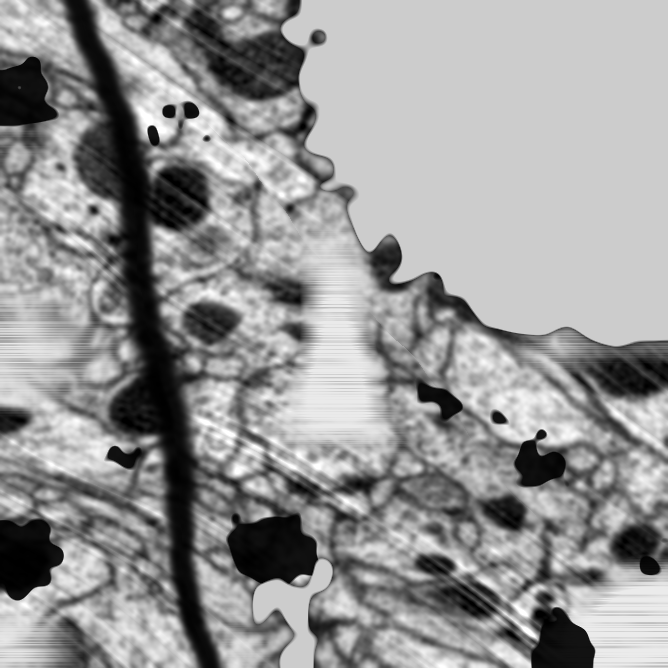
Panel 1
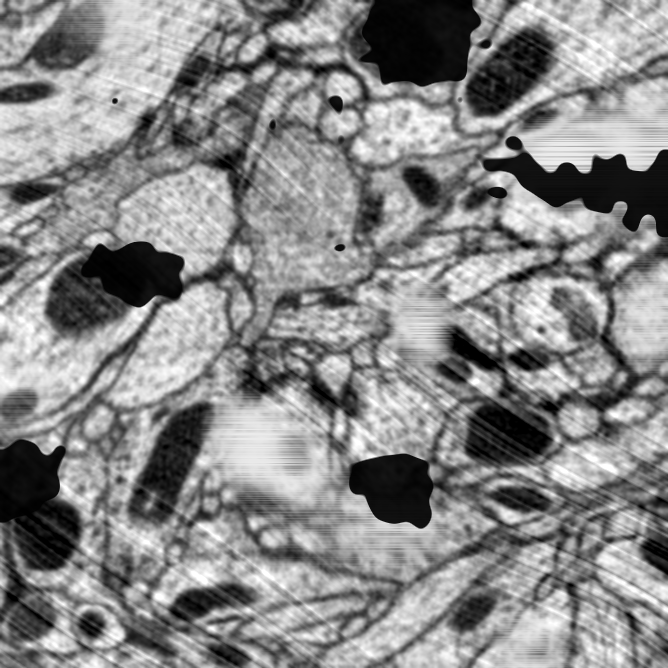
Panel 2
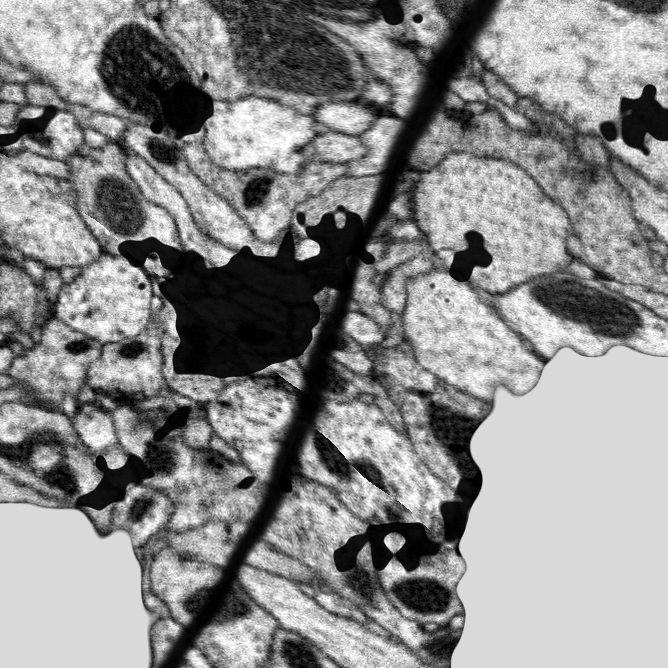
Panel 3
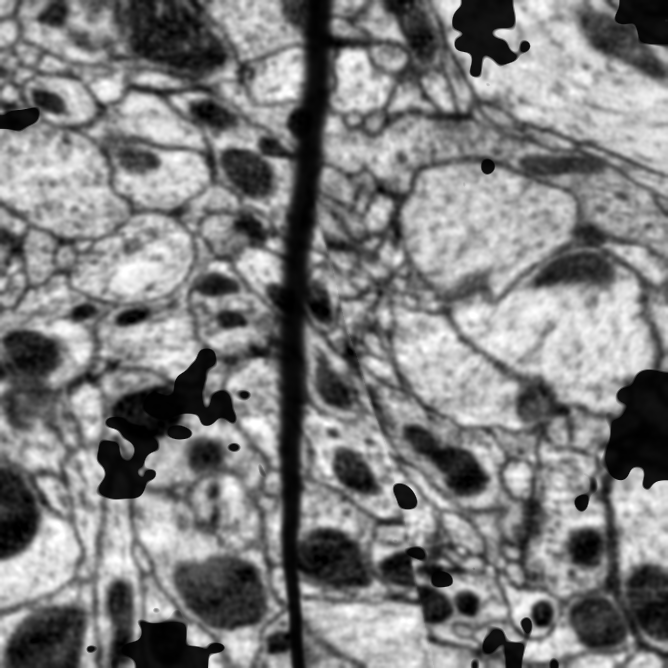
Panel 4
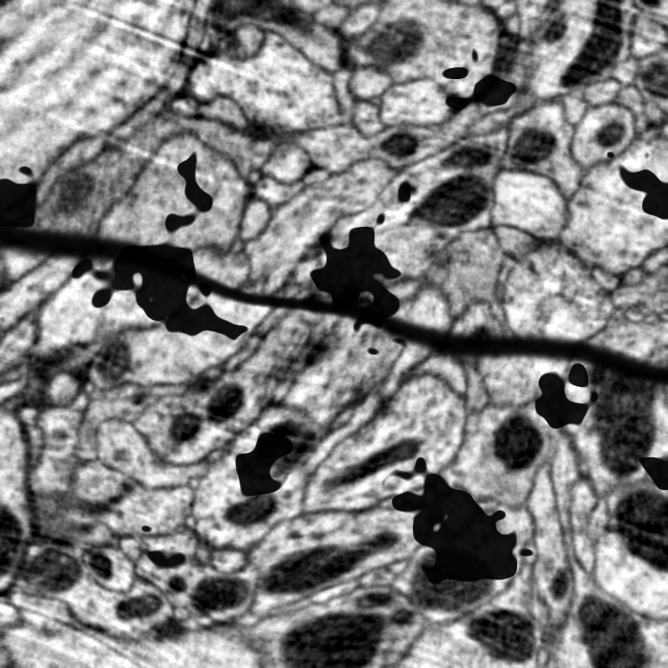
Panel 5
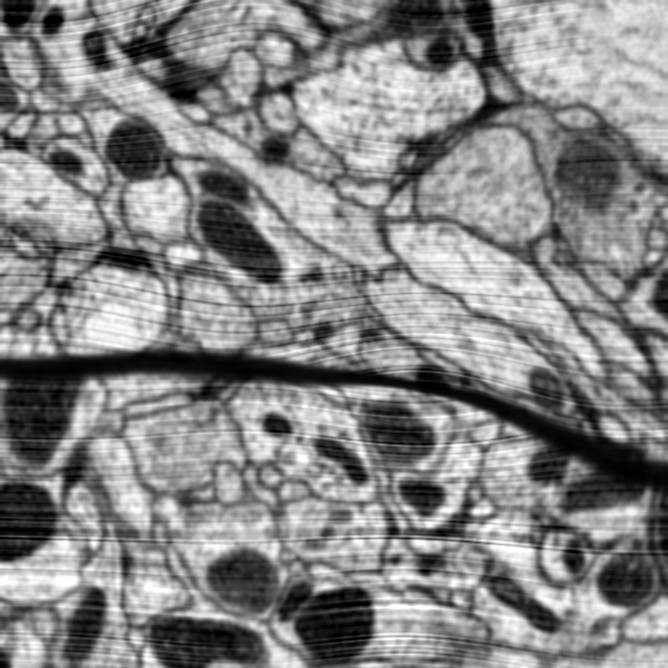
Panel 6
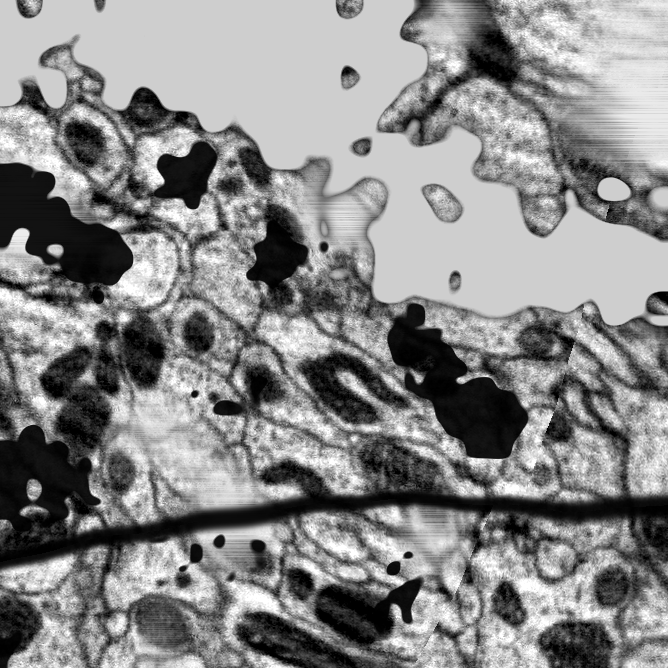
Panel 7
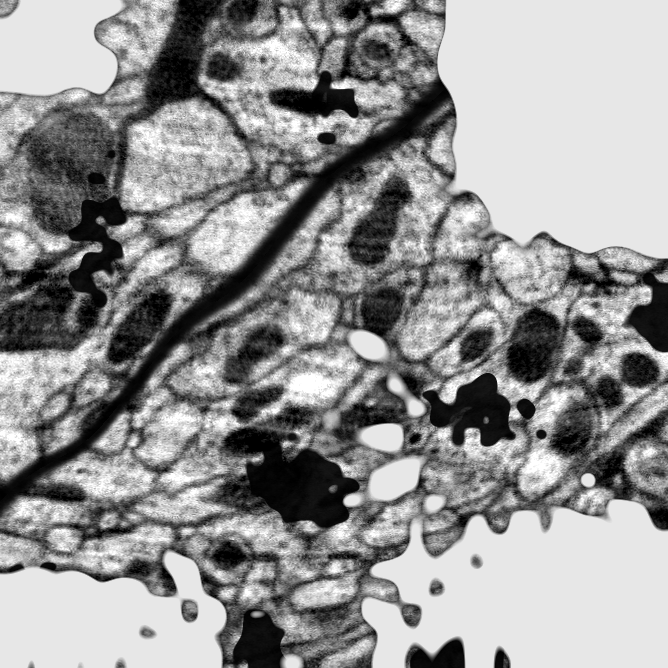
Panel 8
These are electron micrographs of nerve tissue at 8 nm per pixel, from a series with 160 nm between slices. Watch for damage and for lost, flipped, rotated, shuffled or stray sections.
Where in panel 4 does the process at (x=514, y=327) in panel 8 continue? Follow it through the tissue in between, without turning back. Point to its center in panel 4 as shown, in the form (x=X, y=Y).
(x=145, y=333)

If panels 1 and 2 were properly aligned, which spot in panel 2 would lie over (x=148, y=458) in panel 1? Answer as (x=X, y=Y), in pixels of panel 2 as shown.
(x=536, y=480)

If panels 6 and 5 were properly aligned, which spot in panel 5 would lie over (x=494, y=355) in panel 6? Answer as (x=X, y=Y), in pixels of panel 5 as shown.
(x=171, y=339)

